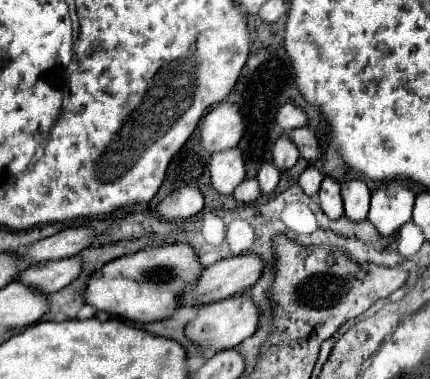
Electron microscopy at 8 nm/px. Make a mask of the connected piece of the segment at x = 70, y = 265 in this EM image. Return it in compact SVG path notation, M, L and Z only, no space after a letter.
M78 256L62 258L62 260L50 260L50 262L38 262L26 266L18 280L26 280L26 284L36 284L36 288L42 288L42 292L52 294L68 286L82 270L82 262Z

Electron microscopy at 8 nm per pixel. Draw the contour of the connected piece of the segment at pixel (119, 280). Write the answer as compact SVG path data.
M190 244L146 248L132 256L122 256L96 270L82 288L82 300L110 316L134 322L158 322L172 316L178 308L178 294L192 284L202 266Z

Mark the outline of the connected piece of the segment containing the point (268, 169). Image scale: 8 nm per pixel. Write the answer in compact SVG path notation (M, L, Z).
M264 164L258 172L258 186L260 186L260 192L262 196L268 196L274 192L274 188L278 186L278 180L280 180L280 172L274 164Z

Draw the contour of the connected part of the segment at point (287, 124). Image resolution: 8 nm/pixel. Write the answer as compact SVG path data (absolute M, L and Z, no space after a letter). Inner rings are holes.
M284 104L276 112L276 122L282 130L294 130L294 128L306 126L306 114L302 108L294 104Z

